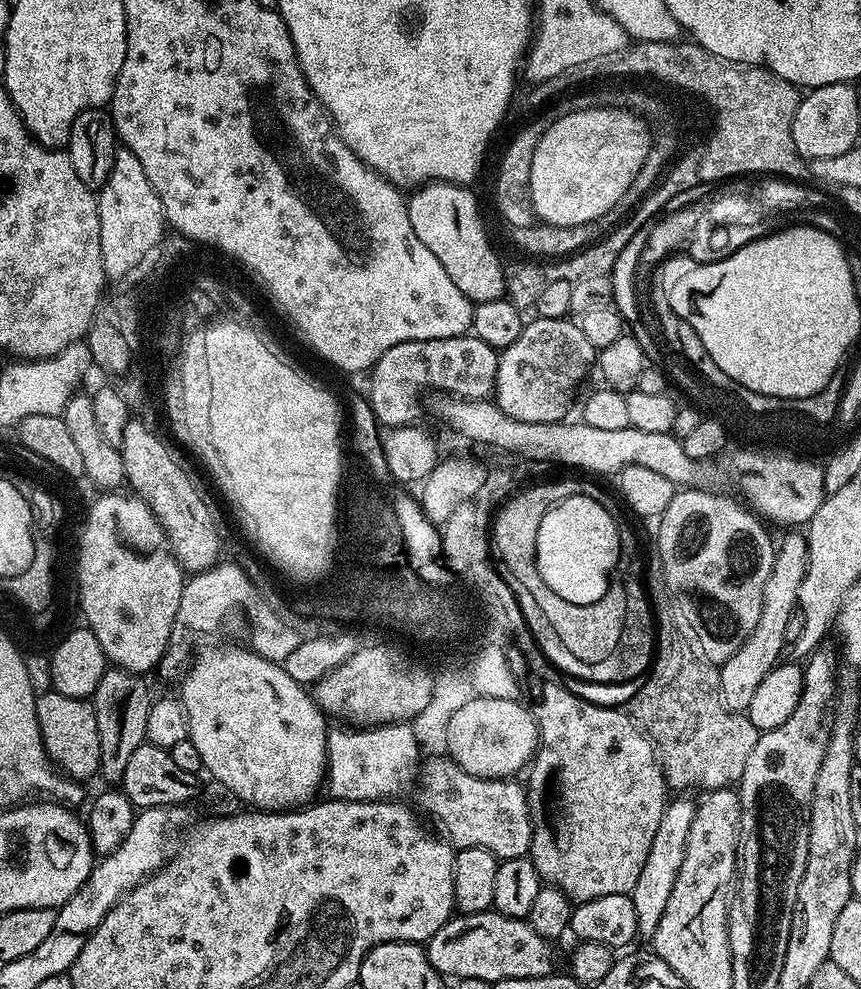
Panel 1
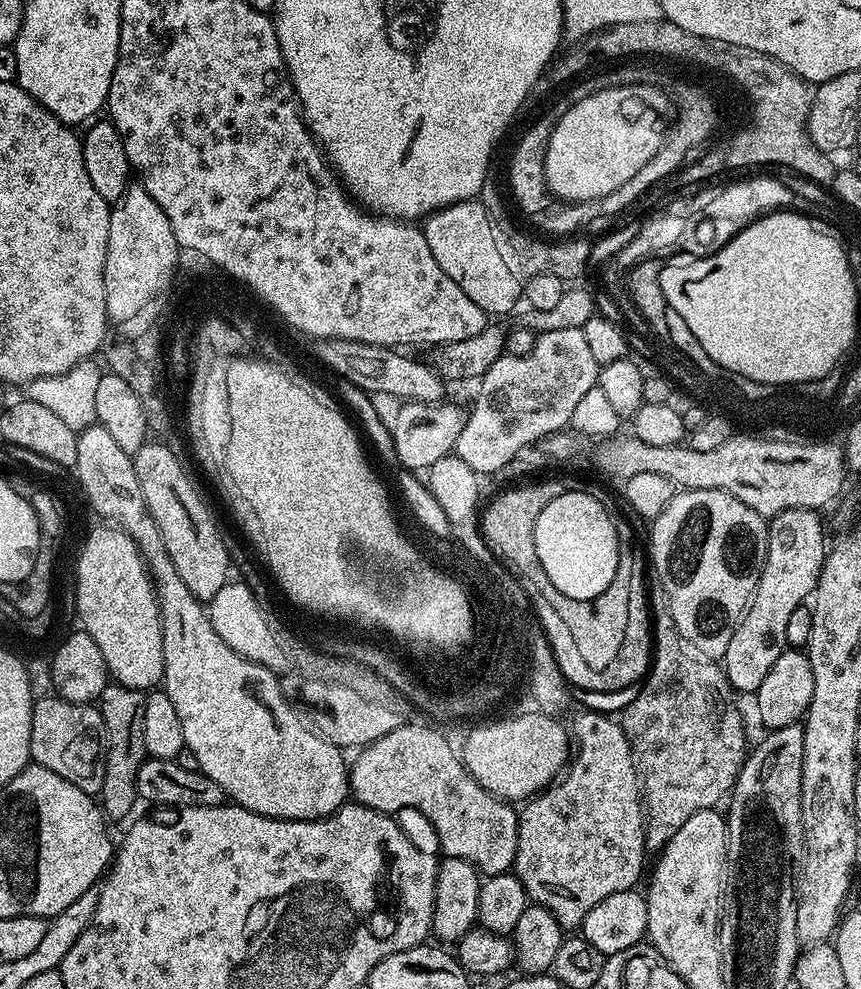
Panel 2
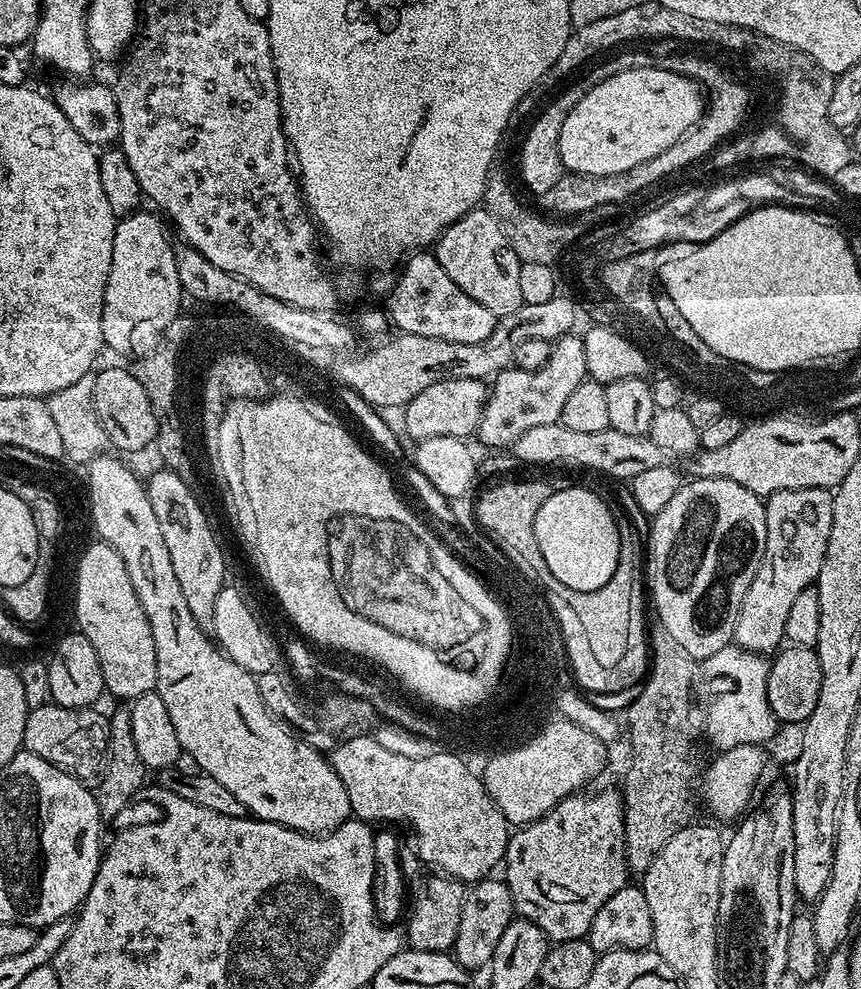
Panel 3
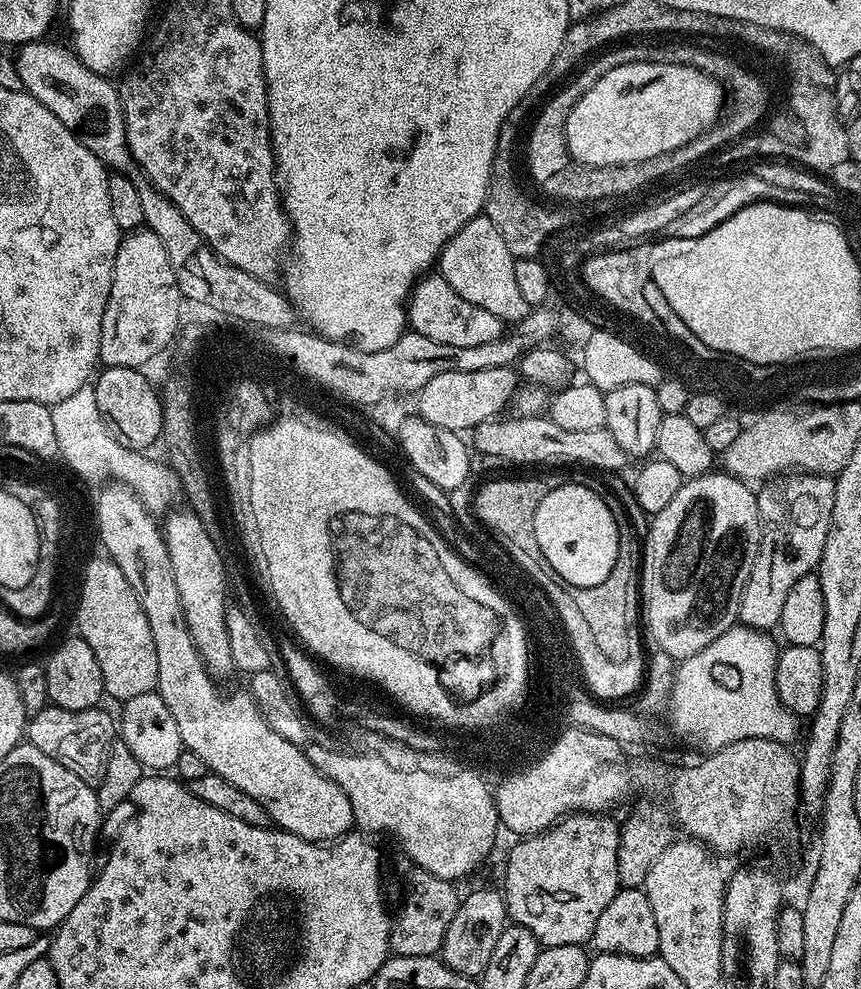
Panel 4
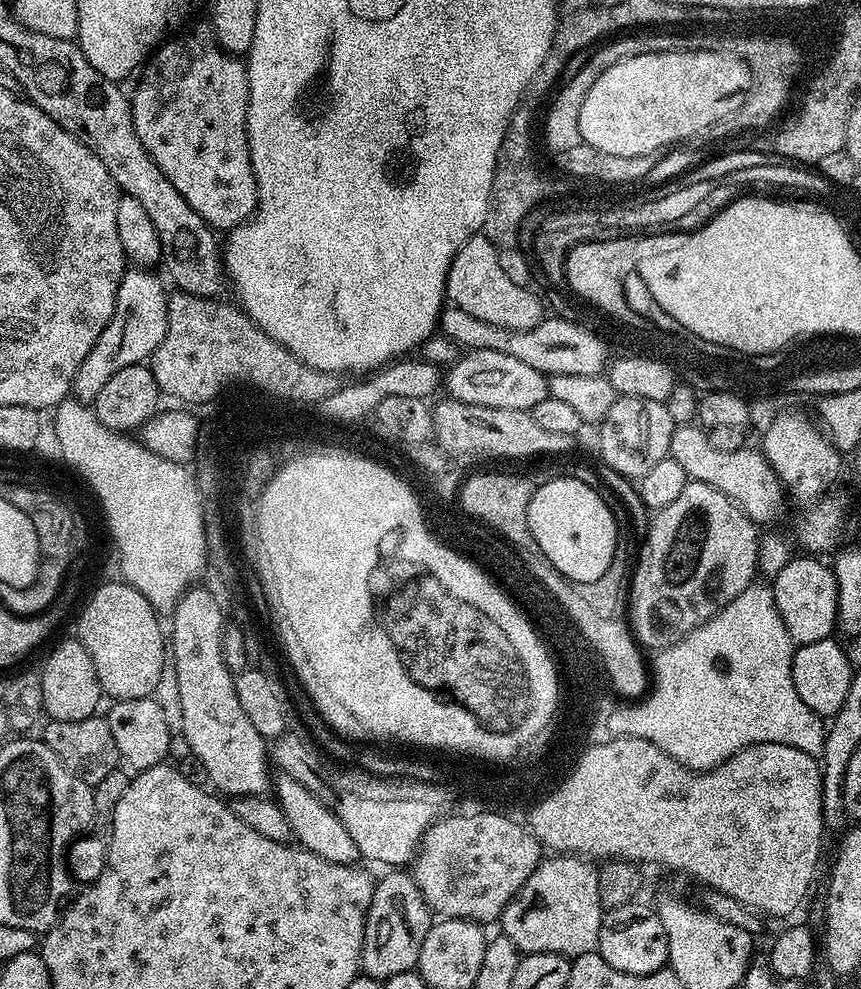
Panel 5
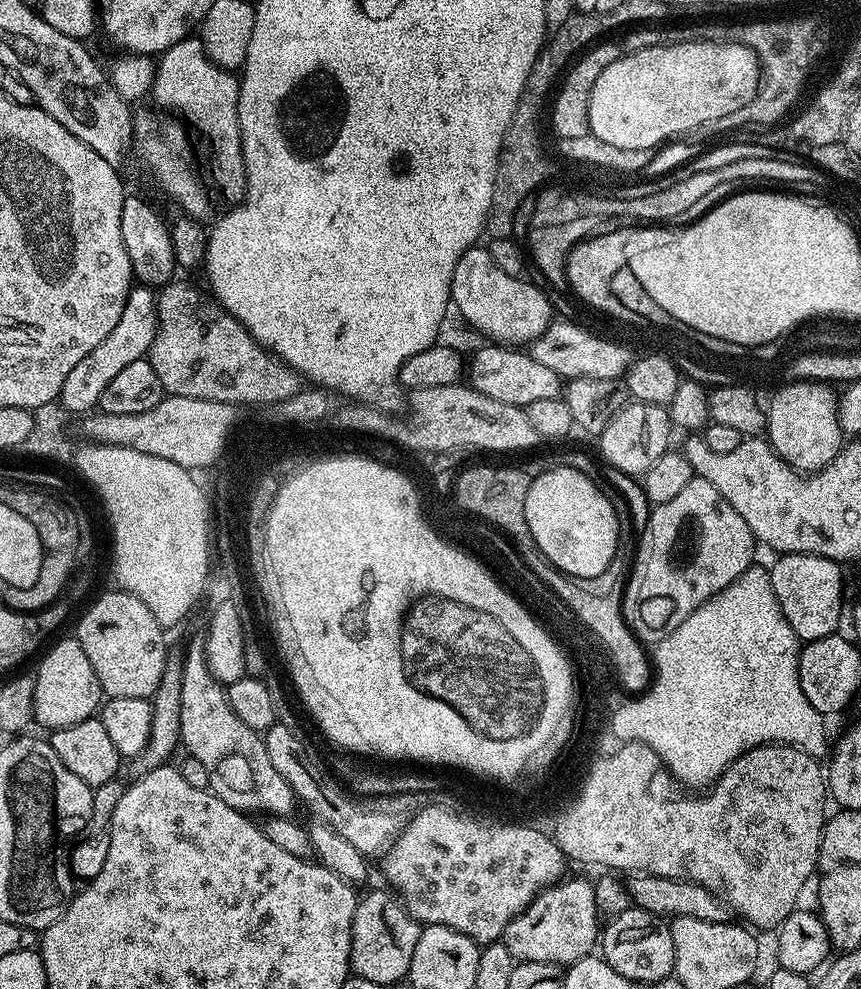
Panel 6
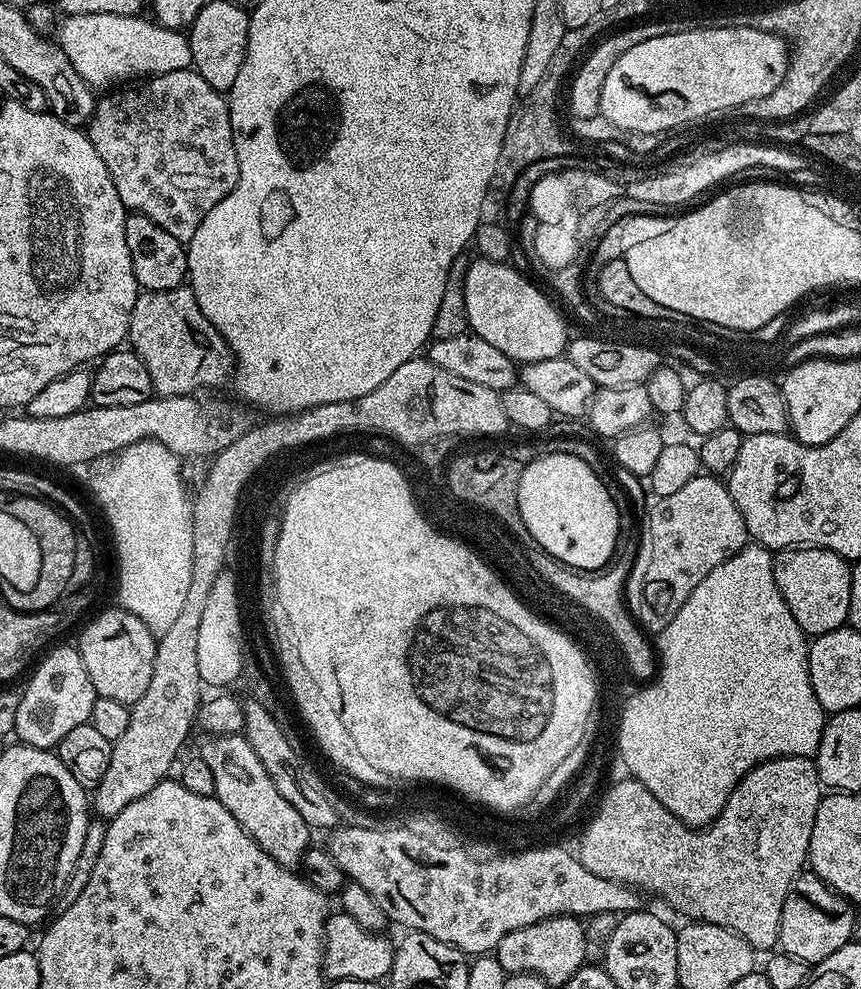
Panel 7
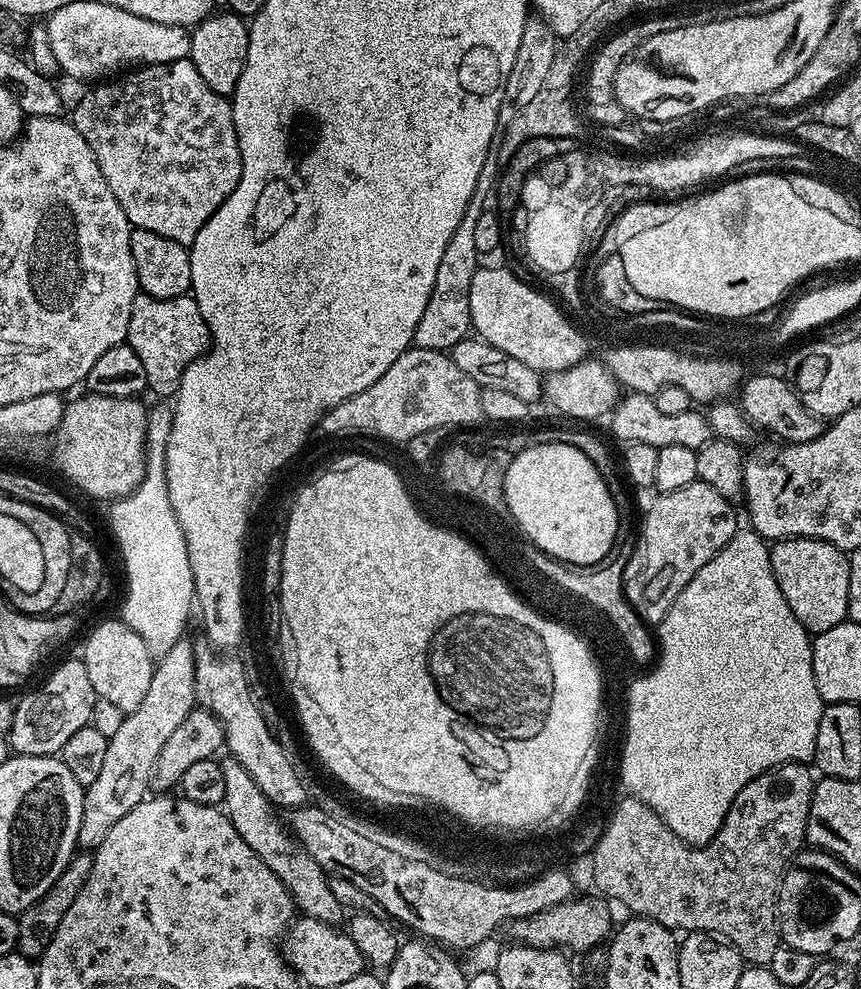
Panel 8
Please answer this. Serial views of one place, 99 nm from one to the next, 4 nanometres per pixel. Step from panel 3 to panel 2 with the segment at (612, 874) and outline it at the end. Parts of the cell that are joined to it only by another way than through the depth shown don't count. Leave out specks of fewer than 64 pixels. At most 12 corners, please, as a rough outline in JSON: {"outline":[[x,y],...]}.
{"outline":[[580,712],[566,771],[519,809],[514,875],[576,930],[644,872],[619,722]]}

